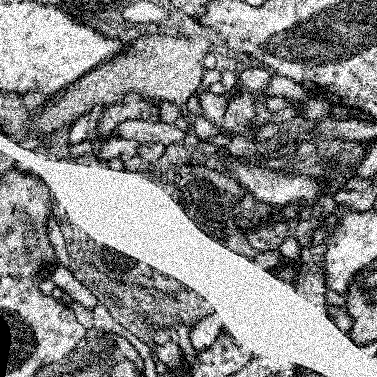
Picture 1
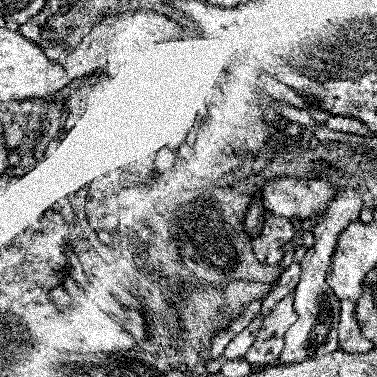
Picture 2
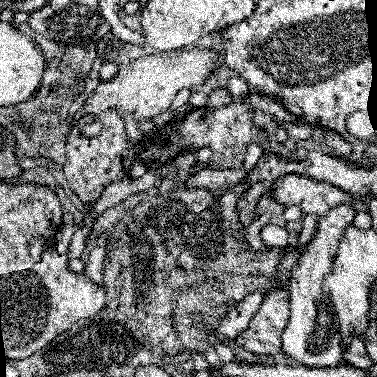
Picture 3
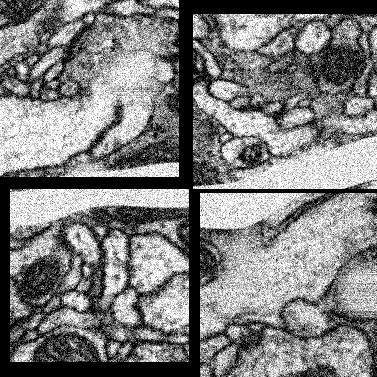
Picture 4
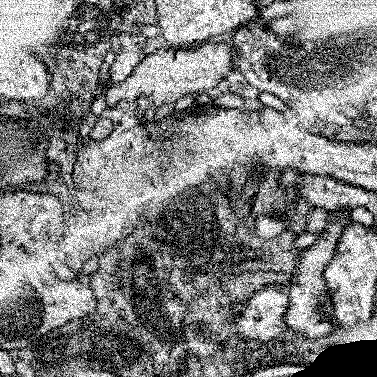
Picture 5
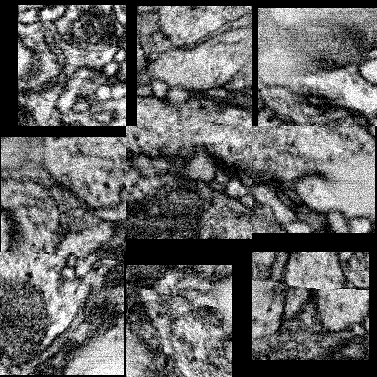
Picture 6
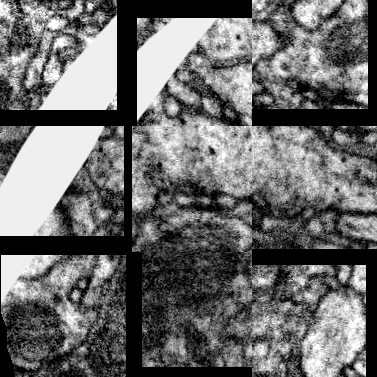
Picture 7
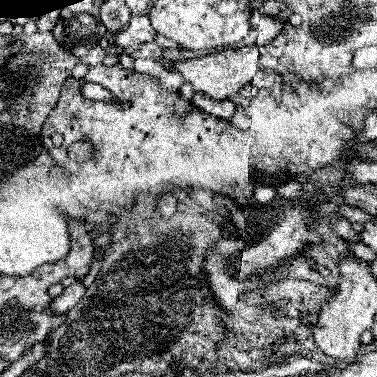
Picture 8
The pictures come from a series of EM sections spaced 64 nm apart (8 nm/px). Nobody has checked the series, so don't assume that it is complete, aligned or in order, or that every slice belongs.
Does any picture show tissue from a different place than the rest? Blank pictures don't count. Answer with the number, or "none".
4

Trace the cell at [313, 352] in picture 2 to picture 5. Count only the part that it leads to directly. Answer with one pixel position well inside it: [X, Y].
[310, 316]

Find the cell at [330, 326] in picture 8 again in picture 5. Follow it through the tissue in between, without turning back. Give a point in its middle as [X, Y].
[352, 280]

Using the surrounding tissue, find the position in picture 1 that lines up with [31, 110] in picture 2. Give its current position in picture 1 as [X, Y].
[45, 99]

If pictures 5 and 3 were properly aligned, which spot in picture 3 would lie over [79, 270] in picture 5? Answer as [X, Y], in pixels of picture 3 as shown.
[89, 262]

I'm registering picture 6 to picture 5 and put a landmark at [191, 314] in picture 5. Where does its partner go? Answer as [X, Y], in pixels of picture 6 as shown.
[171, 319]

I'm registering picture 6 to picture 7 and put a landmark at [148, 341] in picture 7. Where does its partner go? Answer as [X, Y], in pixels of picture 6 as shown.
[114, 322]

